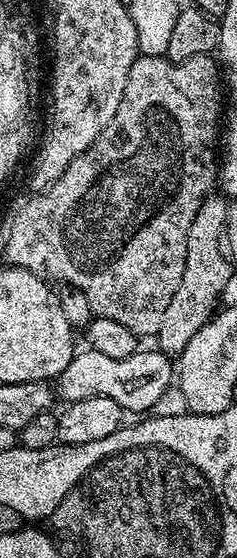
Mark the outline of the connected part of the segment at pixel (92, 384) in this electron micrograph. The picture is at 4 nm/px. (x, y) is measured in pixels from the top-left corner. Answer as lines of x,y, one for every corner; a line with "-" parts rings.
86,348
84,352
74,352
65,370
56,378
56,392
60,396
62,393
66,402
106,397
115,399
121,410
130,409
135,413
144,414
150,411
159,397
174,384
174,362
160,351
152,351
153,353
138,351
127,359
111,359
108,355
99,355
99,351
91,348

